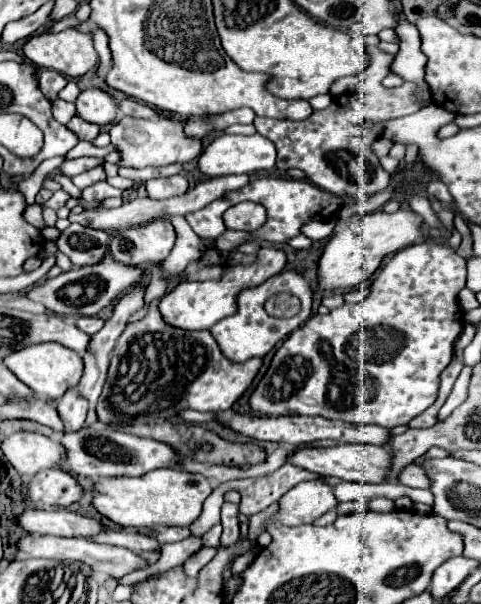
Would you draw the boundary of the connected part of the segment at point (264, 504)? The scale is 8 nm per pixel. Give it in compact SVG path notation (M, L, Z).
M285 463L277 471L263 475L263 477L245 477L245 479L229 481L227 485L221 485L219 493L227 491L229 487L237 489L241 493L239 511L245 515L255 515L255 513L267 509L271 503L275 503L287 489L293 487L293 483L314 479L324 479L324 476L309 473L291 463Z

